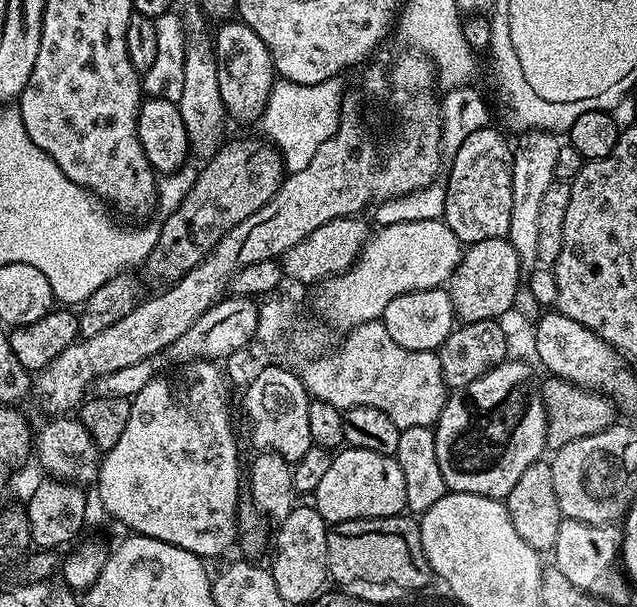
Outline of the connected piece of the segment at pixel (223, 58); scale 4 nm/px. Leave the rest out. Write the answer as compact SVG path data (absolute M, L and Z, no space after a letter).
M233 18L218 30L212 37L213 53L217 59L217 77L221 104L226 113L237 120L256 121L265 111L265 103L275 83L273 59L259 34L251 26L242 24L240 19Z

